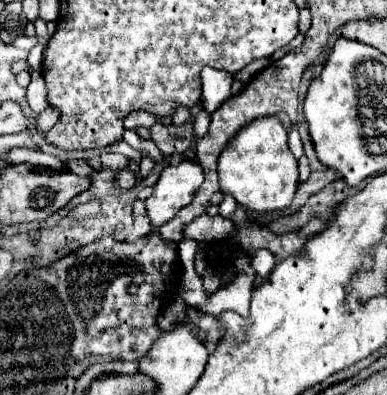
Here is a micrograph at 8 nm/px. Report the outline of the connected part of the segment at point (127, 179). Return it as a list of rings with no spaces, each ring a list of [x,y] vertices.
[[[121,170],[121,172],[115,176],[115,186],[121,188],[121,190],[129,190],[133,184],[135,184],[135,174],[129,172],[129,170]]]

